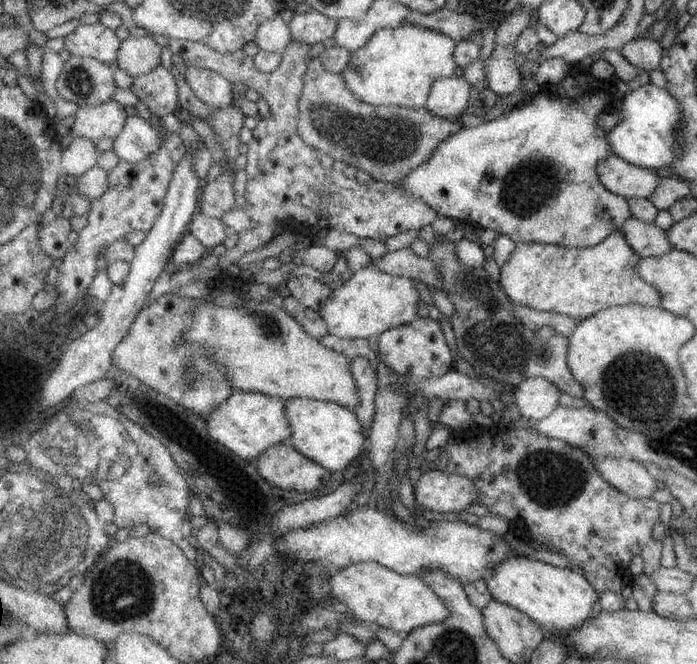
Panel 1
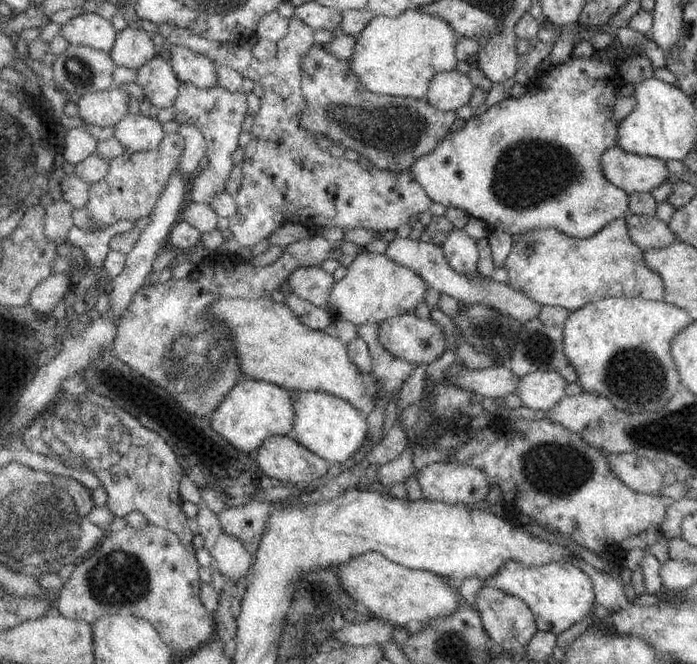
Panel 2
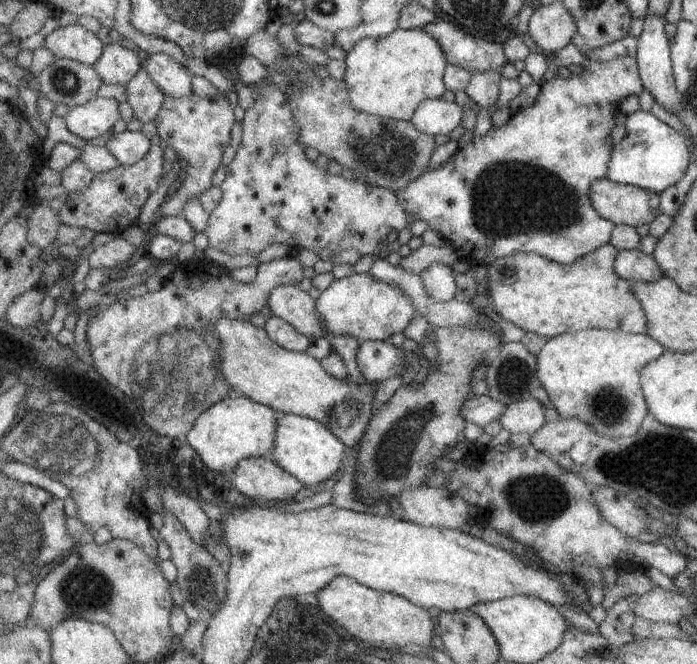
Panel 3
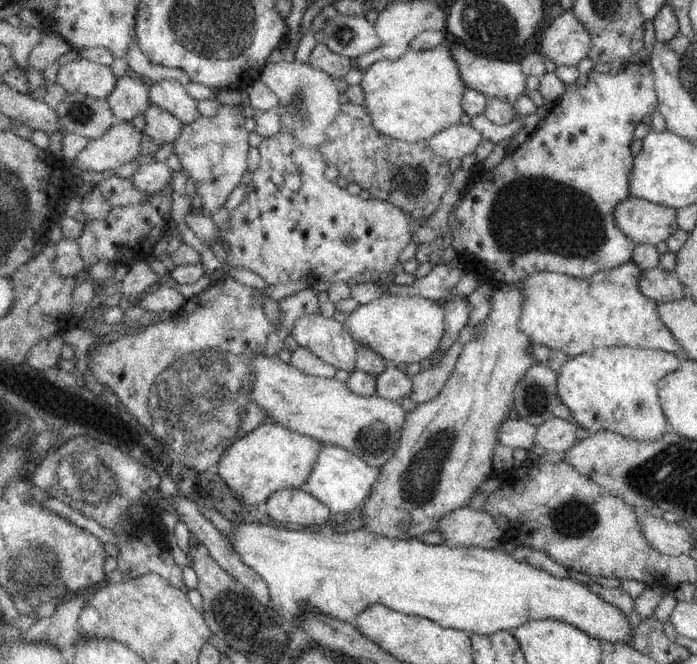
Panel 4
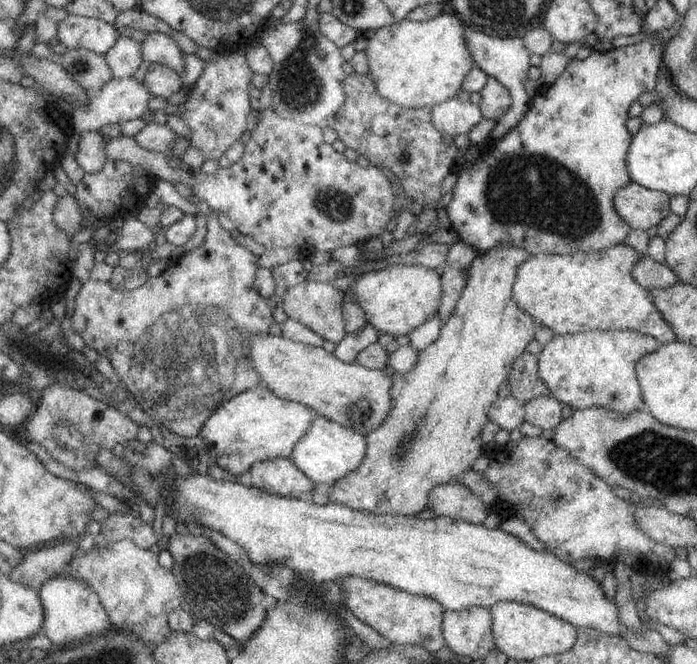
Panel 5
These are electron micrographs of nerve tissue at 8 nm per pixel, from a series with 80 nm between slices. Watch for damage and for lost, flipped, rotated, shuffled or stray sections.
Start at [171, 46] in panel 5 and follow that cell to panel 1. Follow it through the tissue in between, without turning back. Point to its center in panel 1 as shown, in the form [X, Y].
[215, 90]

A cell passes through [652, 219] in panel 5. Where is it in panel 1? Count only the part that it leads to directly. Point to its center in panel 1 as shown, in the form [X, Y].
[631, 182]

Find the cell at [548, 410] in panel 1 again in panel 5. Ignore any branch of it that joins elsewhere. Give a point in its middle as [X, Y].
[546, 412]

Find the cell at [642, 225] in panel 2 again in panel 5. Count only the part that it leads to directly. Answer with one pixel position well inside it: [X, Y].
[652, 276]

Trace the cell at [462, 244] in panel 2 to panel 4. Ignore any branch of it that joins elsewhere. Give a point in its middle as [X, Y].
[458, 311]

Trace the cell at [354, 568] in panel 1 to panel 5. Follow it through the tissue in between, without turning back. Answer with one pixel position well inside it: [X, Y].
[404, 618]

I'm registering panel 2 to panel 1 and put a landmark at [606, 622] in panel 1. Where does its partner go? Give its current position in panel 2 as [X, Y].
[601, 612]

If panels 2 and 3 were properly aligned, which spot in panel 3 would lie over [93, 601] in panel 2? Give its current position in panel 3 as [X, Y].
[59, 612]

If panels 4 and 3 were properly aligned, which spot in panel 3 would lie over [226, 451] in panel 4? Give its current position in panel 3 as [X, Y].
[203, 423]

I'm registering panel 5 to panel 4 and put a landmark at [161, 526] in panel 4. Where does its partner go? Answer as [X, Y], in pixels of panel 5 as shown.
[137, 483]

